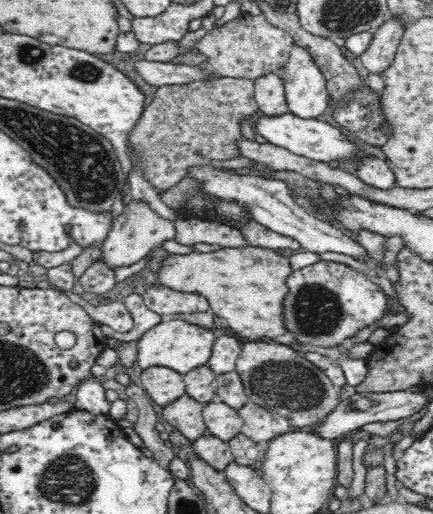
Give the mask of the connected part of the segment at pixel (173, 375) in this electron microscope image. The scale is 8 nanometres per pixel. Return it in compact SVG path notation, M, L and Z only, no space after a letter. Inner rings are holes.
M148 366L142 369L140 384L151 401L166 407L185 393L183 375L166 366Z

